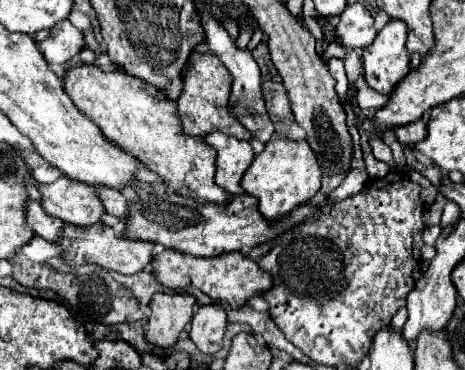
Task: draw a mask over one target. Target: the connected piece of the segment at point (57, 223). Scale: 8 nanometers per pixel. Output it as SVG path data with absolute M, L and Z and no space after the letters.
M28 199L24 211L26 211L26 223L32 227L32 231L36 235L44 237L46 241L56 241L60 237L64 223L60 219L56 219L56 217L46 215L38 201Z

